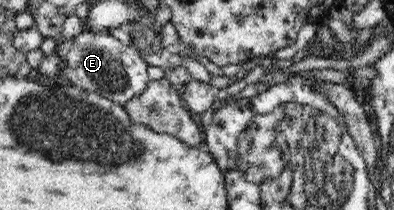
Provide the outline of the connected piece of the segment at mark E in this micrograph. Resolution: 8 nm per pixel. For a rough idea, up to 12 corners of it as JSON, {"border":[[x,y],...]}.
{"border":[[84,31],[57,44],[73,86],[121,105],[150,80],[131,44]]}

